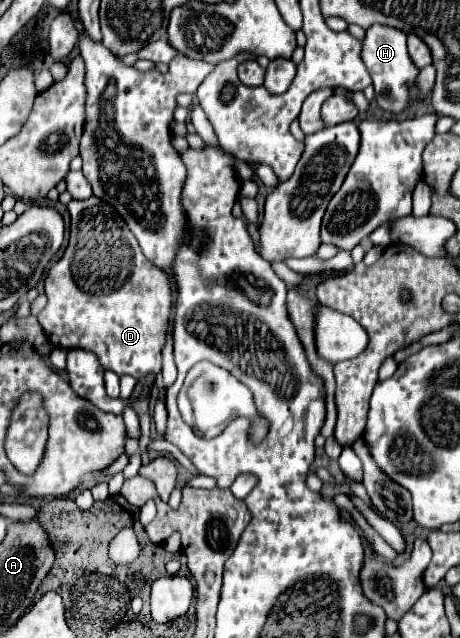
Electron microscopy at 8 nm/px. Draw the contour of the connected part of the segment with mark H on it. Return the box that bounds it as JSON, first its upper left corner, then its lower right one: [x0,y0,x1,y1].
[362,24,432,114]

